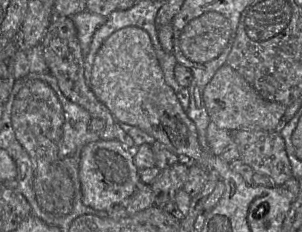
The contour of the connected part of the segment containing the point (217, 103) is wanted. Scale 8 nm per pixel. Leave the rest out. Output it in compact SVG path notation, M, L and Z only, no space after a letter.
M227 63L214 74L204 89L204 101L210 119L219 128L237 130L280 131L286 106L264 99L236 70Z

